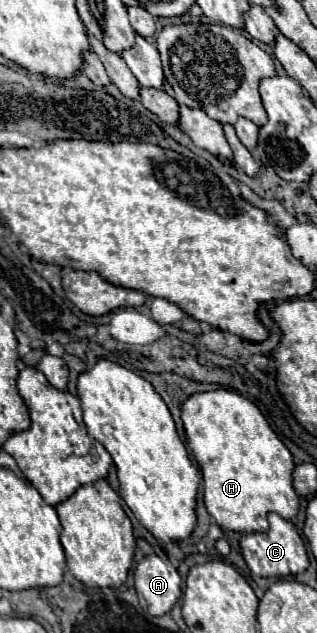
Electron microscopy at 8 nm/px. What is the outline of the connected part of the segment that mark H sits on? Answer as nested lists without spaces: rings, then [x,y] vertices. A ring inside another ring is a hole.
[[[225,388],[195,392],[183,402],[181,420],[203,474],[205,508],[223,530],[265,532],[269,512],[285,520],[299,512],[299,496],[291,484],[293,456],[251,400]]]

